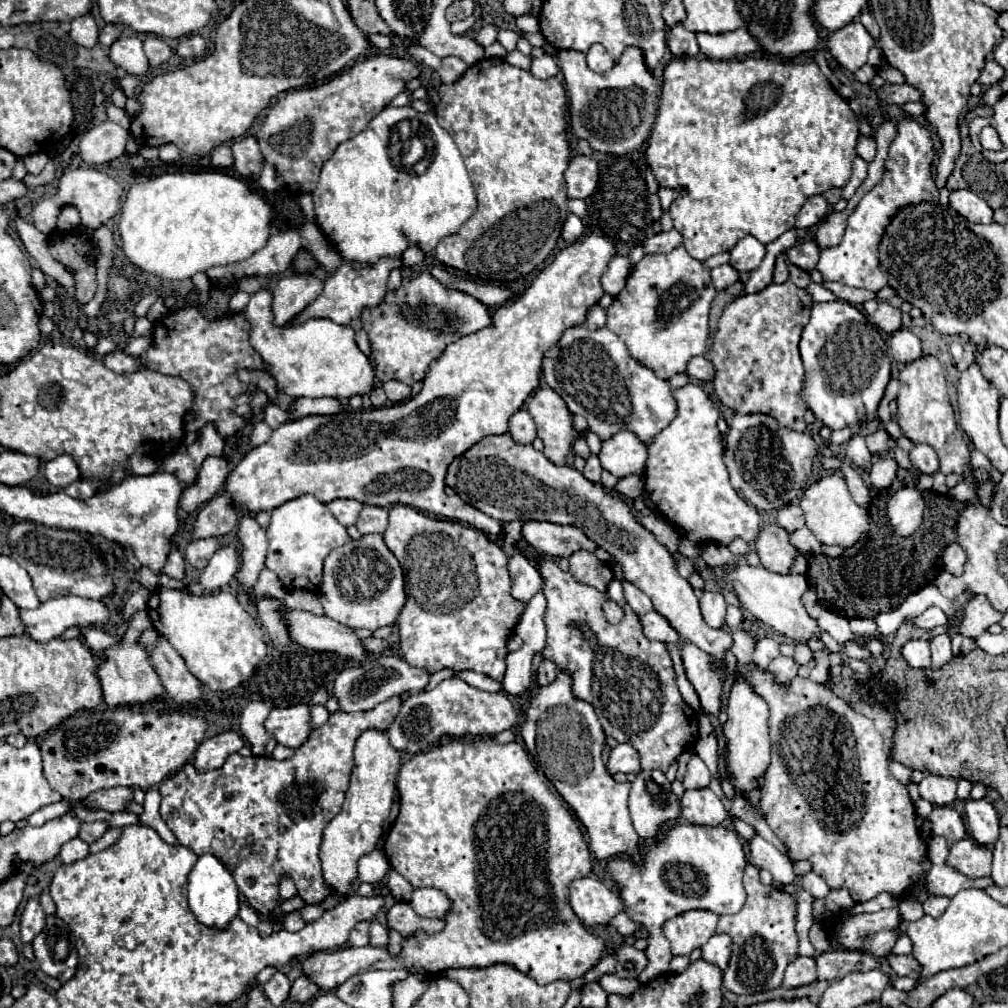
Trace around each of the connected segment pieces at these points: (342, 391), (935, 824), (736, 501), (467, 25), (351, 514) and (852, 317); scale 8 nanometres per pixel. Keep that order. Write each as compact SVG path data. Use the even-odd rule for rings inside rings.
M267 289L253 293L243 313L253 327L251 345L269 365L269 373L277 379L279 389L287 395L349 399L353 395L371 393L375 373L369 359L359 351L351 327L337 325L331 319L309 319L297 327L277 327L273 323L271 293Z
M933 807L927 819L931 821L931 837L945 837L949 847L967 837L965 821L953 807Z
M697 383L675 391L677 417L649 443L645 467L645 493L659 509L657 515L675 525L681 537L703 547L707 543L729 545L735 537L755 541L761 529L759 511L749 505L729 483L723 461L723 435L717 429L719 409Z
M477 3L477 9L475 9L475 13L471 15L471 17L467 17L465 21L455 21L455 23L451 23L451 31L455 33L455 35L463 35L467 29L471 29L473 27L473 23L475 23L475 19L481 15L481 5Z
M335 499L335 501L327 503L327 507L343 527L349 527L349 525L355 525L355 521L363 509L363 503L353 501L353 499Z
M833 301L833 303L815 303L811 309L811 319L801 333L799 343L801 359L805 365L805 381L803 381L803 403L813 415L829 429L853 429L863 423L877 419L879 403L885 395L885 387L891 379L891 359L887 353L887 345L879 333L879 329L851 303Z

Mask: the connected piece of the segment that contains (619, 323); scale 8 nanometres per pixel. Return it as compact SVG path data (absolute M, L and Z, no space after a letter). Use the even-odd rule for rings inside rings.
M681 245L677 249L673 249L671 253L653 253L653 255L645 255L635 267L633 273L627 279L625 289L613 299L613 305L607 309L607 329L611 329L619 339L625 341L629 353L643 363L645 367L653 369L661 379L671 379L677 373L683 373L687 369L687 361L691 357L697 355L705 355L707 351L707 341L709 341L709 307L711 301L717 295L717 289L711 281L709 275L709 267L705 267L705 263L693 259L687 249ZM667 299L673 299L673 307L677 307L677 313L671 311L663 311L663 303L667 303Z

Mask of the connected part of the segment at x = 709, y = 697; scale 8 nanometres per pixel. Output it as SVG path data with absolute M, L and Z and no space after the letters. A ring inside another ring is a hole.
M687 641L681 645L679 653L681 653L683 667L685 667L685 675L695 687L703 711L707 715L719 715L725 671L713 671L709 667L711 665L709 655Z

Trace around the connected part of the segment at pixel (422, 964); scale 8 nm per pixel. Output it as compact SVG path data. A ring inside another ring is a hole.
M451 739L451 741L441 741L435 747L431 747L429 751L417 753L401 765L401 771L399 771L399 777L397 777L397 789L399 789L399 797L401 797L401 811L399 811L399 815L393 823L393 829L389 831L389 835L385 839L385 855L389 859L389 865L399 875L403 875L413 887L435 887L435 889L441 889L443 893L447 893L447 897L453 903L449 915L445 917L447 925L437 935L417 933L409 939L403 939L403 951L397 957L391 957L385 947L371 947L371 945L367 945L367 947L343 947L343 949L337 949L337 951L315 951L303 961L303 967L301 967L303 975L307 975L311 979L311 983L321 987L321 991L333 991L335 987L339 987L349 977L365 973L365 971L373 971L373 969L409 969L413 973L437 973L437 971L443 971L447 967L489 967L493 963L507 963L507 965L513 965L515 969L527 973L529 977L533 977L539 985L547 985L547 983L557 981L557 979L573 981L577 977L583 977L591 967L595 967L601 961L601 957L607 953L605 941L601 937L593 935L579 921L579 917L575 915L575 911L569 905L569 883L577 877L585 877L585 875L591 873L589 845L585 843L585 839L581 835L577 819L563 805L563 799L547 787L545 779L537 773L537 767L531 763L531 759L529 759L523 745L519 745L515 741L507 743L507 745L499 745L495 739ZM533 915L557 915L557 919L549 921L549 923L543 923L539 927L533 927Z

